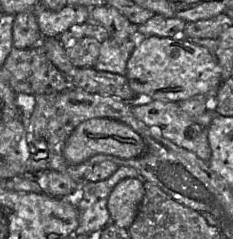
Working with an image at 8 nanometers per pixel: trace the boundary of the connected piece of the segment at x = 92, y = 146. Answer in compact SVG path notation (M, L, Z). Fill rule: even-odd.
M92 118L81 122L67 137L63 156L70 164L80 164L96 154L109 154L123 159L143 156L148 150L144 139L128 125L110 118Z

